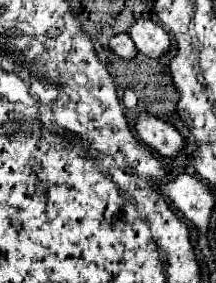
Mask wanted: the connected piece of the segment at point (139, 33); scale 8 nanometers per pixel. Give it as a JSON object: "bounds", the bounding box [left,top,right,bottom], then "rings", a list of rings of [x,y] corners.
{"bounds":[129,19,171,59],"rings":[[[151,19],[135,21],[129,35],[131,35],[135,47],[139,49],[139,53],[143,53],[151,59],[159,59],[171,49],[169,35]]]}

